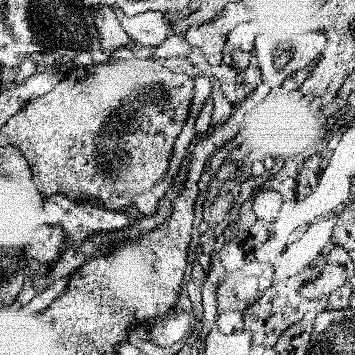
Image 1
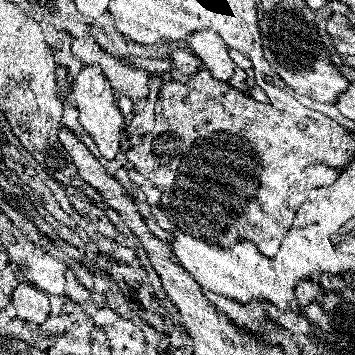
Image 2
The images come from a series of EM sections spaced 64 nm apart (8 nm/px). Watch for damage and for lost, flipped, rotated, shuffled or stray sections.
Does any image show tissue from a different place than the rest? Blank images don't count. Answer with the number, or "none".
none

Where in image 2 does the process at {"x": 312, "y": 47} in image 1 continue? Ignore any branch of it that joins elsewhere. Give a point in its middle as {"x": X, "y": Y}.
{"x": 99, "y": 112}

